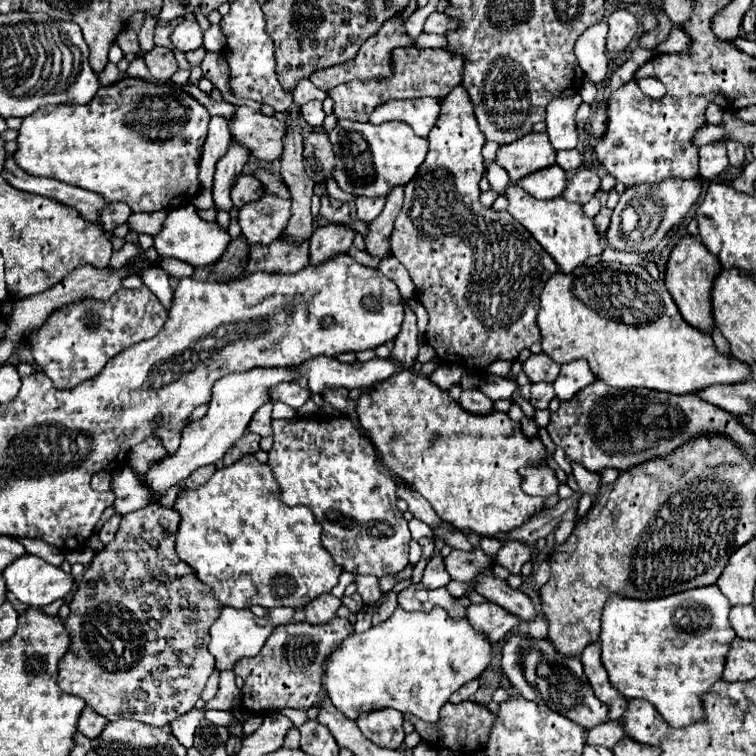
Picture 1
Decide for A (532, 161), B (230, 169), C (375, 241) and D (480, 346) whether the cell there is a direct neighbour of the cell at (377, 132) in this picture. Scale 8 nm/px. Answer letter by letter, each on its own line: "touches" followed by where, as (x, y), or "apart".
A: apart
B: apart
C: touches (393, 187)
D: touches (421, 163)

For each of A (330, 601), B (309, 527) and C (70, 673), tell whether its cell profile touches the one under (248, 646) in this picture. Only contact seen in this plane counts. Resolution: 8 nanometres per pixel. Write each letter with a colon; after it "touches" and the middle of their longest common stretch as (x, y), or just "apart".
A: apart
B: touches (235, 607)
C: touches (209, 639)

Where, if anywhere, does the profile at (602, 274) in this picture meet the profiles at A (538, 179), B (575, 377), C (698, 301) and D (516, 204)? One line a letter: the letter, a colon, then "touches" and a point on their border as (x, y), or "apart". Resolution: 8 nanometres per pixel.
A: apart
B: touches (587, 365)
C: touches (680, 312)
D: touches (570, 272)

